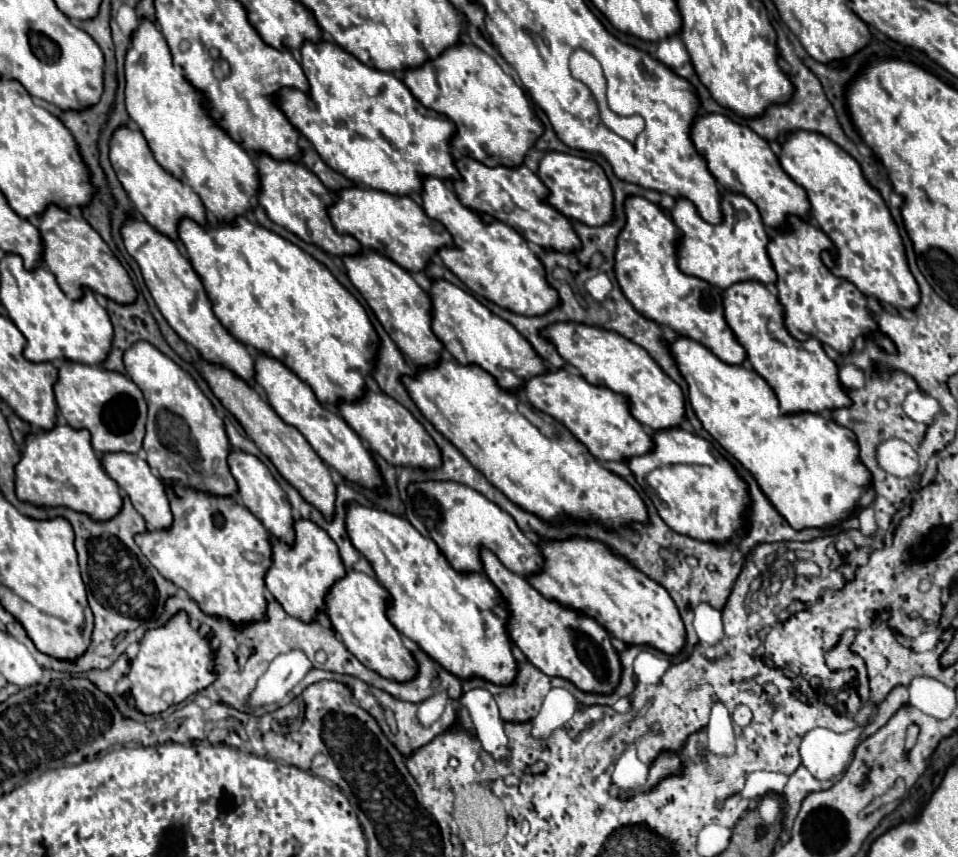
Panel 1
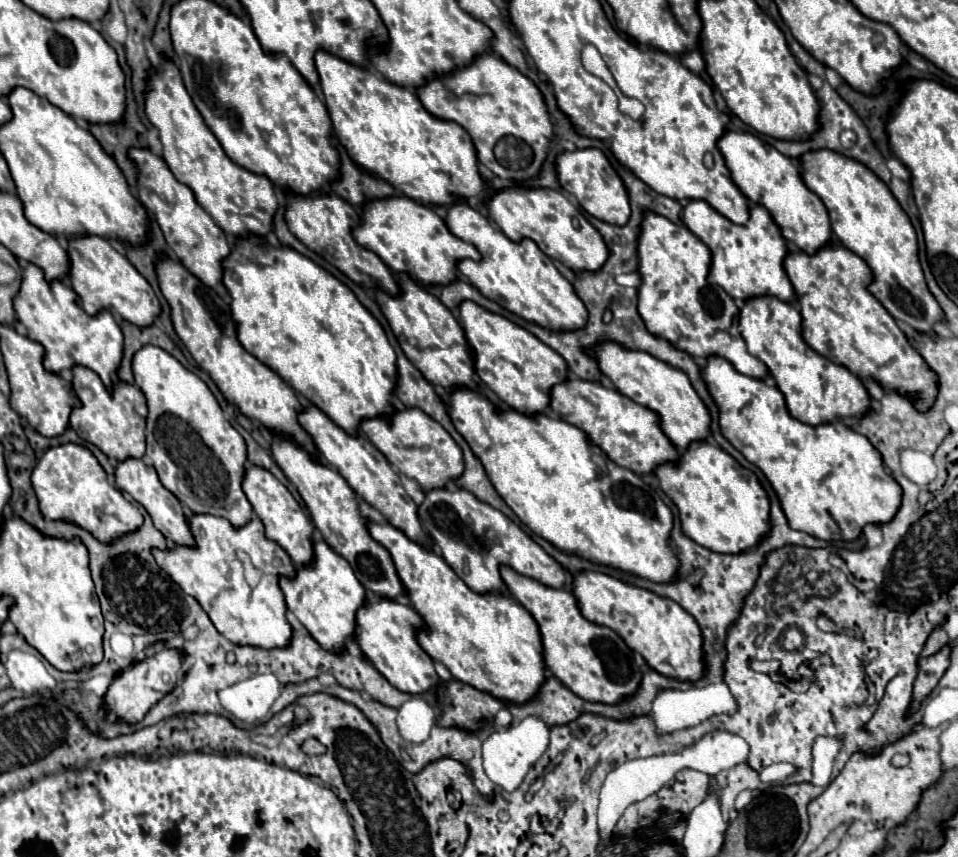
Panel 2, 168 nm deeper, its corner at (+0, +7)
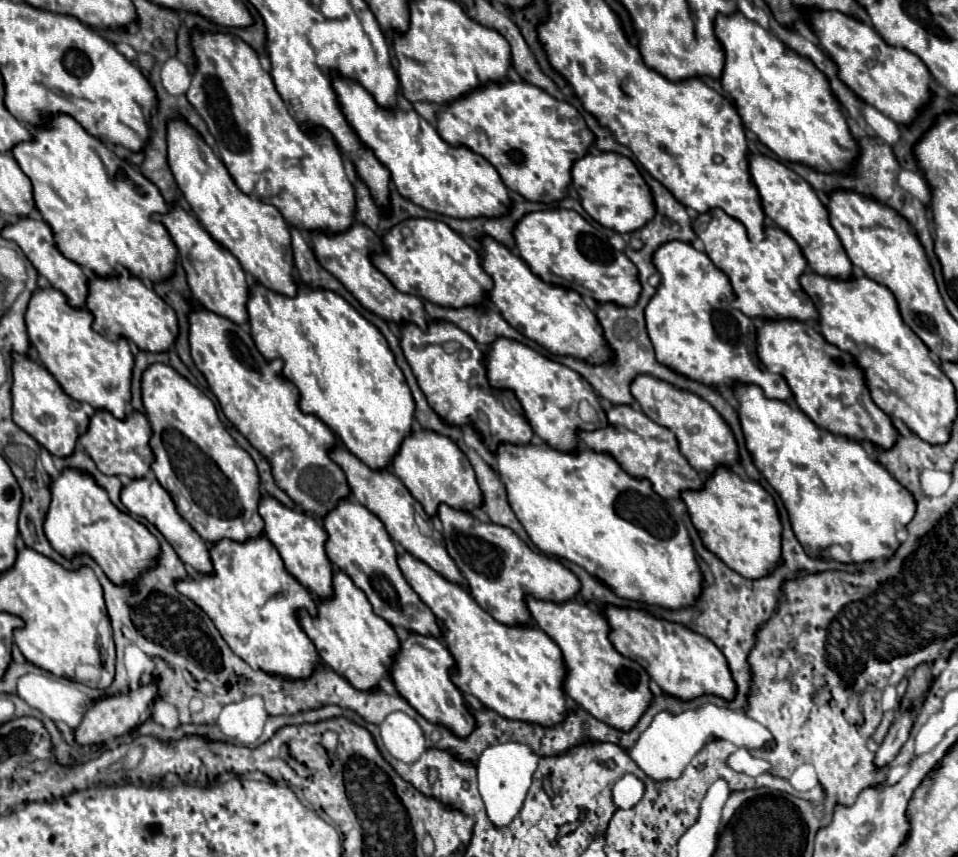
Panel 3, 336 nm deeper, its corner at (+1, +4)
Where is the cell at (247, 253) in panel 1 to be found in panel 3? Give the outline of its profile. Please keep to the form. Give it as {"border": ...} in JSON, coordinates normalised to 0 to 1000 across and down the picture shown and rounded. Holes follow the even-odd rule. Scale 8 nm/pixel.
{"border":[[[266,330],[260,337],[258,365],[262,393],[277,421],[297,421],[293,438],[312,454],[314,480],[331,484],[381,543],[385,543],[387,547],[402,547],[414,529],[421,510],[429,505],[433,475],[427,449],[423,447],[423,440],[414,428],[412,417],[398,386],[381,370],[377,370],[350,340],[325,335],[318,330],[310,333],[308,347],[287,342],[272,330]]]}

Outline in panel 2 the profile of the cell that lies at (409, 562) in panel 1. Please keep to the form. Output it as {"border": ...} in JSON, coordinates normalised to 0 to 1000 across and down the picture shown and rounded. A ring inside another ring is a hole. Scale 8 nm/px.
{"border":[[[386,609],[384,618],[388,628],[407,644],[415,672],[426,688],[428,702],[432,705],[432,712],[443,721],[445,735],[436,737],[436,747],[438,754],[451,765],[451,770],[463,775],[476,793],[491,798],[503,807],[511,807],[511,812],[520,812],[520,817],[532,817],[532,821],[549,821],[549,817],[562,807],[562,798],[570,793],[566,742],[555,716],[532,695],[528,698],[526,693],[497,693],[476,672],[476,667],[463,656],[461,649],[430,632],[420,618],[411,616],[409,611]]]}

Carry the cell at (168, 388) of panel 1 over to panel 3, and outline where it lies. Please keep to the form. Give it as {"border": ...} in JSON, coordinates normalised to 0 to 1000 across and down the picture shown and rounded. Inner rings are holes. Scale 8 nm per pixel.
{"border":[[[160,424],[149,433],[147,463],[160,505],[156,512],[158,526],[162,531],[158,550],[183,585],[189,603],[195,606],[199,615],[218,634],[235,627],[243,631],[256,631],[264,624],[272,624],[272,601],[268,601],[268,582],[272,580],[268,545],[262,531],[254,522],[249,522],[245,512],[235,503],[222,468],[191,438],[187,438],[181,428],[170,424]]]}

